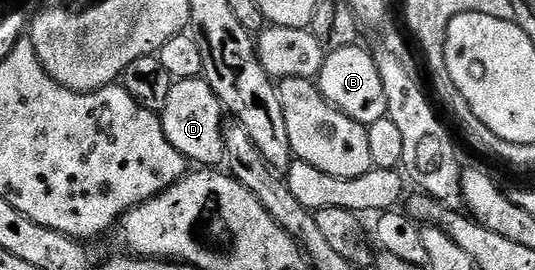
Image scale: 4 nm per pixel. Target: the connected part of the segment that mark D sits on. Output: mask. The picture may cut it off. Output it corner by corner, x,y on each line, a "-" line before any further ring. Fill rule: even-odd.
202,77
175,81
172,91
168,94
168,103
164,103
160,116
168,143
172,143
172,147
176,147
176,151
180,151
180,155
184,155
187,162
194,164
195,161
195,166
198,167
218,167
225,162
226,151
224,149
224,135
222,134
224,110
218,97
212,91
212,87

